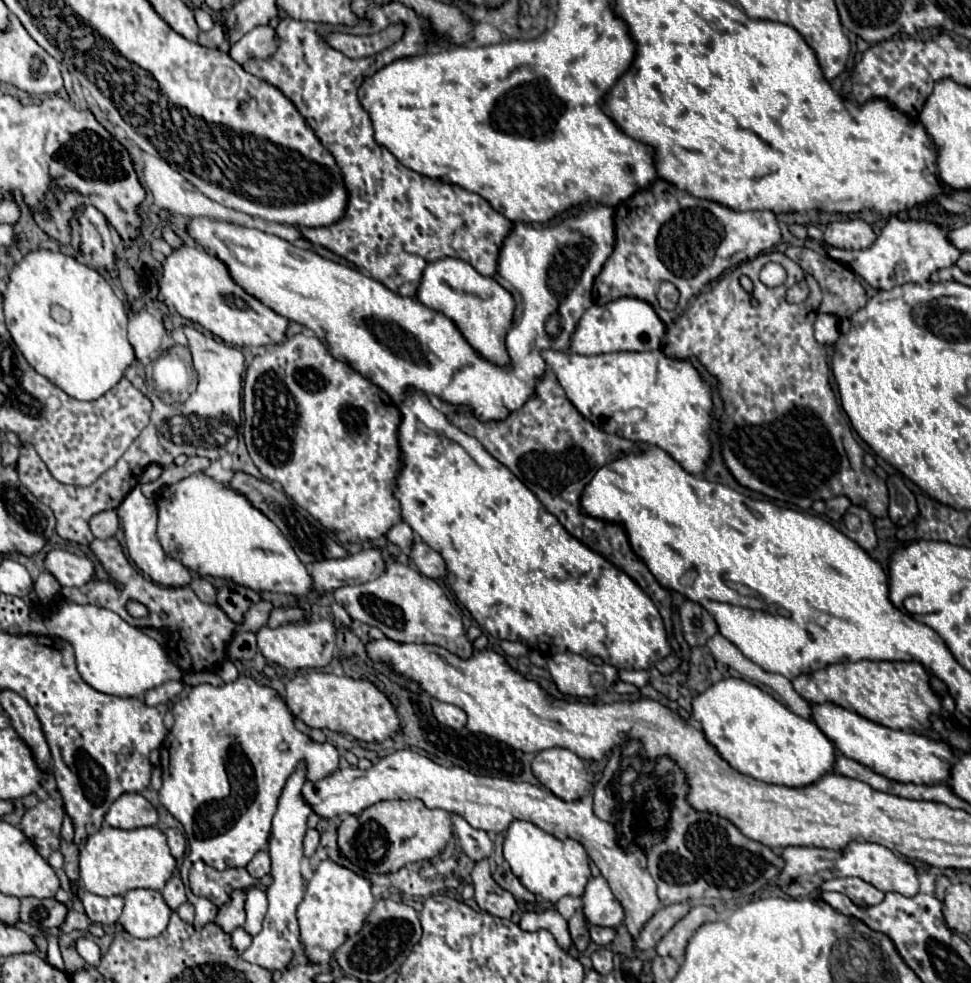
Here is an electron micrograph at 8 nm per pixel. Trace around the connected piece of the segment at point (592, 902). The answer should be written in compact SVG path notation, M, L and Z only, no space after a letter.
M603 876L591 878L587 882L581 902L583 902L583 914L585 914L587 922L593 926L615 928L623 922L623 908L617 902L617 898L613 896L613 892L607 886Z

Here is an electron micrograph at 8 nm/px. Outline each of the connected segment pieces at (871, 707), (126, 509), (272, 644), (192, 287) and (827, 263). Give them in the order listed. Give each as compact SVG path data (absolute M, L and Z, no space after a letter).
M839 662L831 664L829 670L797 676L793 688L809 704L833 702L875 724L895 730L925 732L929 728L929 714L939 712L941 708L941 700L931 692L929 676L919 662Z
M135 486L127 496L125 500L119 504L117 508L117 514L119 514L119 522L123 526L123 534L125 534L125 548L127 548L127 554L129 558L135 562L135 566L145 574L149 576L153 582L161 584L161 586L167 586L167 588L181 588L181 586L187 586L191 582L191 572L179 564L177 560L173 560L171 556L167 556L161 548L161 544L157 542L157 536L155 536L155 528L157 528L157 512L155 512L155 500L151 498L145 498L139 490L139 486Z
M337 604L337 612L333 612L331 620L317 620L317 622L305 622L305 624L287 624L279 628L267 628L263 626L257 632L257 644L263 656L281 668L287 670L303 670L303 668L325 668L333 660L333 650L335 650L335 632L337 626L347 626L349 628L351 618L345 612L341 604Z
M181 246L173 250L163 262L163 276L157 286L161 304L173 306L179 316L201 324L231 346L265 346L285 338L287 320L237 286L227 266L203 248Z
M789 246L785 250L785 254L791 260L795 260L805 272L809 272L819 282L821 292L823 292L823 300L821 300L819 312L841 316L841 318L849 318L853 312L857 312L859 308L863 308L863 304L867 302L865 288L859 284L859 280L855 278L855 274L849 268L845 268L843 264L835 262L833 258L829 258L827 254L819 254L819 252L811 250L811 248L805 248L805 246Z

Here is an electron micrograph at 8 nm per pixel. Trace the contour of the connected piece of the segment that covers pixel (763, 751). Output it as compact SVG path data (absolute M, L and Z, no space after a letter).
M727 678L717 684L711 684L705 692L695 696L693 700L693 718L701 724L705 740L719 752L719 756L729 762L737 772L751 776L755 780L767 784L787 784L799 788L799 784L811 784L811 780L819 780L823 772L831 772L831 764L835 760L833 742L819 730L813 720L805 720L793 714L787 706L777 702L773 696L749 684L741 678Z

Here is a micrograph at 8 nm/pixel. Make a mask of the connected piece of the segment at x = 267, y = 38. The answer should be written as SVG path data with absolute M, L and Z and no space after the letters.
M263 26L263 28L255 28L251 30L249 34L245 34L239 42L235 42L231 46L231 52L229 56L239 62L239 64L245 64L249 60L267 60L271 58L279 48L279 38L277 38L277 32L269 26Z

